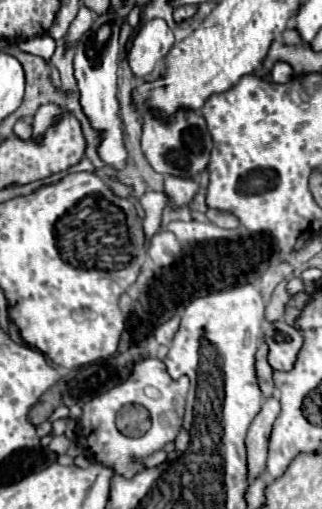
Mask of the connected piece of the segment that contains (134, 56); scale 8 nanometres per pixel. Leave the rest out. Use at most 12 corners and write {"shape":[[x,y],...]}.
{"shape":[[164,19],[142,25],[128,51],[134,77],[148,77],[168,55]]}

